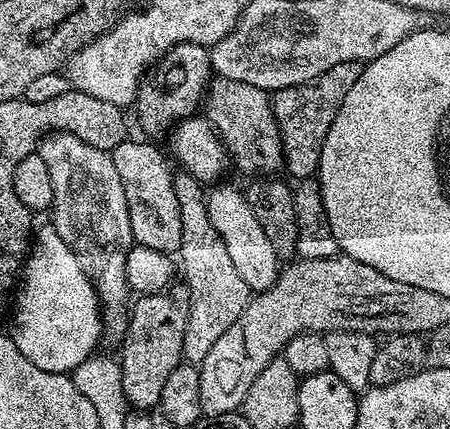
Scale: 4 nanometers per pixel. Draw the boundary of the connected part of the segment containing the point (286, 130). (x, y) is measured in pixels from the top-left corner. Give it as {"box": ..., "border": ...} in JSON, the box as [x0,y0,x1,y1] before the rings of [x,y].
{"box":[272,62,362,180],"border":[[[360,62],[335,64],[335,68],[327,68],[323,76],[311,80],[305,86],[292,86],[272,91],[273,115],[279,124],[285,153],[284,169],[289,170],[293,180],[312,178],[316,175],[323,140],[327,140],[331,120],[335,120],[335,112],[339,112],[339,104],[343,104],[343,96],[351,92],[351,87],[355,84],[355,80],[359,80],[362,69]]]}

